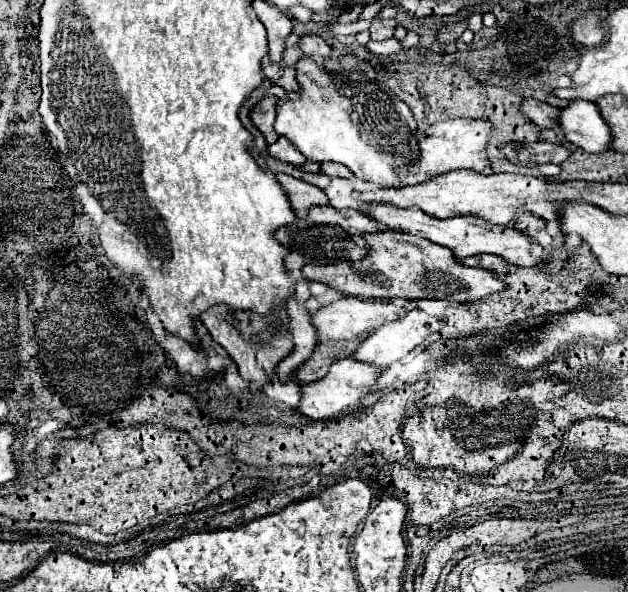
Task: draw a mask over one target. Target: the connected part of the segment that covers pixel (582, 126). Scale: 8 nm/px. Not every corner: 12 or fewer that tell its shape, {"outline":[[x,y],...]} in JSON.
{"outline":[[571,100],[557,114],[563,138],[605,152],[611,132],[597,106]]}

